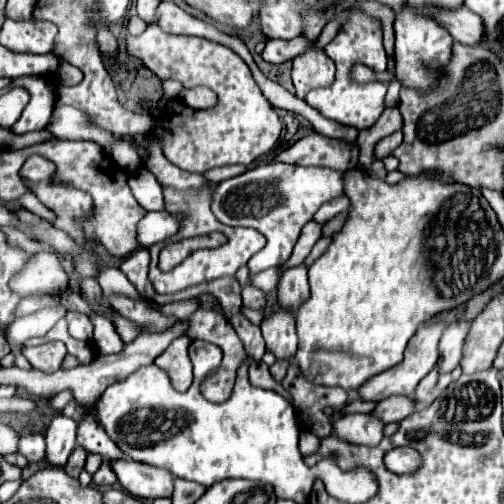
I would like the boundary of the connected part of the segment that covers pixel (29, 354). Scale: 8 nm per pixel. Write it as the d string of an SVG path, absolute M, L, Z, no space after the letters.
M48 342L34 348L24 348L28 362L44 372L54 372L62 366L62 360L66 356L66 346L62 342Z

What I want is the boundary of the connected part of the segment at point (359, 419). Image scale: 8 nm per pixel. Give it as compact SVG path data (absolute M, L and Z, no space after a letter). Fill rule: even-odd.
M346 414L334 422L334 434L352 444L376 446L384 436L384 422L374 414Z

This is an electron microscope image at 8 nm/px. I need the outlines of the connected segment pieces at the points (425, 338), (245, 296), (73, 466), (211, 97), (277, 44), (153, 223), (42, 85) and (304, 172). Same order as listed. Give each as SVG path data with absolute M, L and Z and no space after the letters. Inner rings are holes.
M436 322L436 324L424 324L408 342L406 346L406 352L404 352L404 360L400 364L396 364L394 368L374 376L372 380L368 380L358 392L362 396L362 400L374 400L374 402L380 402L388 396L394 396L394 394L402 394L402 396L412 396L418 382L436 366L440 354L438 354L438 342L442 338L442 332L446 330L446 322Z
M252 284L244 286L242 288L242 300L244 300L244 308L250 308L250 310L264 310L266 304L268 304L268 296L266 292L262 292L260 288L254 288Z
M76 446L74 448L74 452L70 454L70 458L68 458L68 462L66 462L66 472L70 474L70 476L78 476L80 472L82 472L82 468L84 468L84 462L86 462L86 450L82 448L82 446Z
M204 86L182 90L178 94L178 100L182 100L186 106L190 106L194 110L208 110L218 104L218 96L210 88L204 88Z
M304 38L294 40L266 40L266 48L262 52L262 58L270 64L282 64L286 60L292 60L294 56L302 54L308 48Z
M148 212L138 224L138 242L144 248L150 248L156 242L172 238L182 228L182 218L172 212Z
M22 76L16 78L10 88L26 88L26 92L30 94L30 102L26 104L20 122L12 130L16 134L42 130L54 110L54 82L46 80L44 76Z
M270 162L270 164L262 164L246 170L244 188L236 184L236 178L232 178L230 182L212 184L212 186L222 190L215 194L212 190L211 202L211 210L222 224L256 228L268 240L266 246L262 248L262 254L256 254L250 258L248 262L250 274L258 274L266 268L284 264L292 254L292 248L300 236L302 226L308 220L312 220L320 204L344 194L342 172L336 172L330 168L316 168L316 166L304 168L304 166L280 164L280 162Z

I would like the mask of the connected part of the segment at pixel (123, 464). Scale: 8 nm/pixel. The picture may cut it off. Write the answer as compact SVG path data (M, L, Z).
M116 460L112 470L126 492L142 500L172 496L172 474L162 468L152 468L134 460Z

